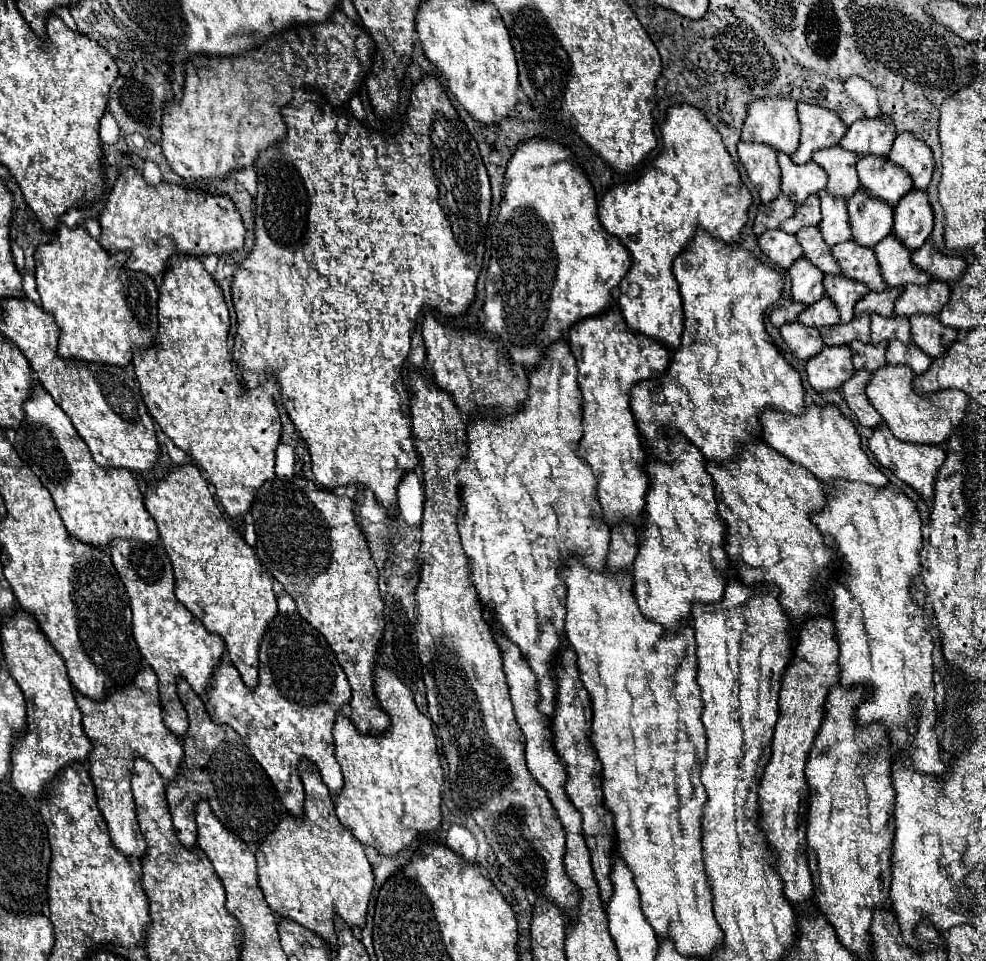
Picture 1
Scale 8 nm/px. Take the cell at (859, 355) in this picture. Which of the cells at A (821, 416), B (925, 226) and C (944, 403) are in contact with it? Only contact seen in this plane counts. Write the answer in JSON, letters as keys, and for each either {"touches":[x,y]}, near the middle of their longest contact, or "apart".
{"A":"apart","B":"apart","C":{"touches":[879,368]}}

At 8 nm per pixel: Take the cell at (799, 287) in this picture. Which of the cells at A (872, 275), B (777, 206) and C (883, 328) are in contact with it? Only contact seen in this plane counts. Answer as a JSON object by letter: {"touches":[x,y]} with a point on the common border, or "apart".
{"A":"apart","B":"apart","C":"apart"}

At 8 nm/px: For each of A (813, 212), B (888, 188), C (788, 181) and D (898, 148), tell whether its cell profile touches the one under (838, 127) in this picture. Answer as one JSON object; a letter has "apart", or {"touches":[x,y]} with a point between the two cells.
{"A":"apart","B":"apart","C":{"touches":[797,162]},"D":"apart"}

